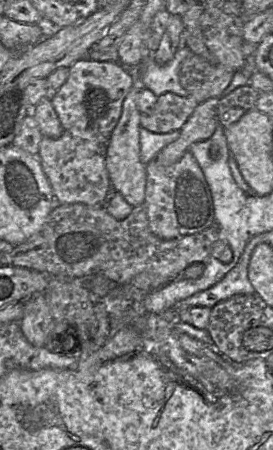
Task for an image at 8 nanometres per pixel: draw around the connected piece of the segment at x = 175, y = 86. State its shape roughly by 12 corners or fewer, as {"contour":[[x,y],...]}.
{"contour":[[185,45],[173,58],[158,64],[149,54],[136,66],[124,66],[141,86],[157,97],[186,97],[179,81]]}

